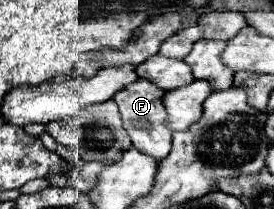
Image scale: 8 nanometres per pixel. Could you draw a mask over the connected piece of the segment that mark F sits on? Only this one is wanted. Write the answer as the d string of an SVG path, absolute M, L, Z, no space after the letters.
M138 79L138 81L122 87L118 91L118 95L112 97L116 101L116 105L120 107L122 125L128 131L132 145L138 151L148 153L154 159L164 159L170 153L170 143L172 143L172 131L164 123L166 109L162 107L162 97L164 97L164 91L158 89L152 81L144 81L144 79Z

